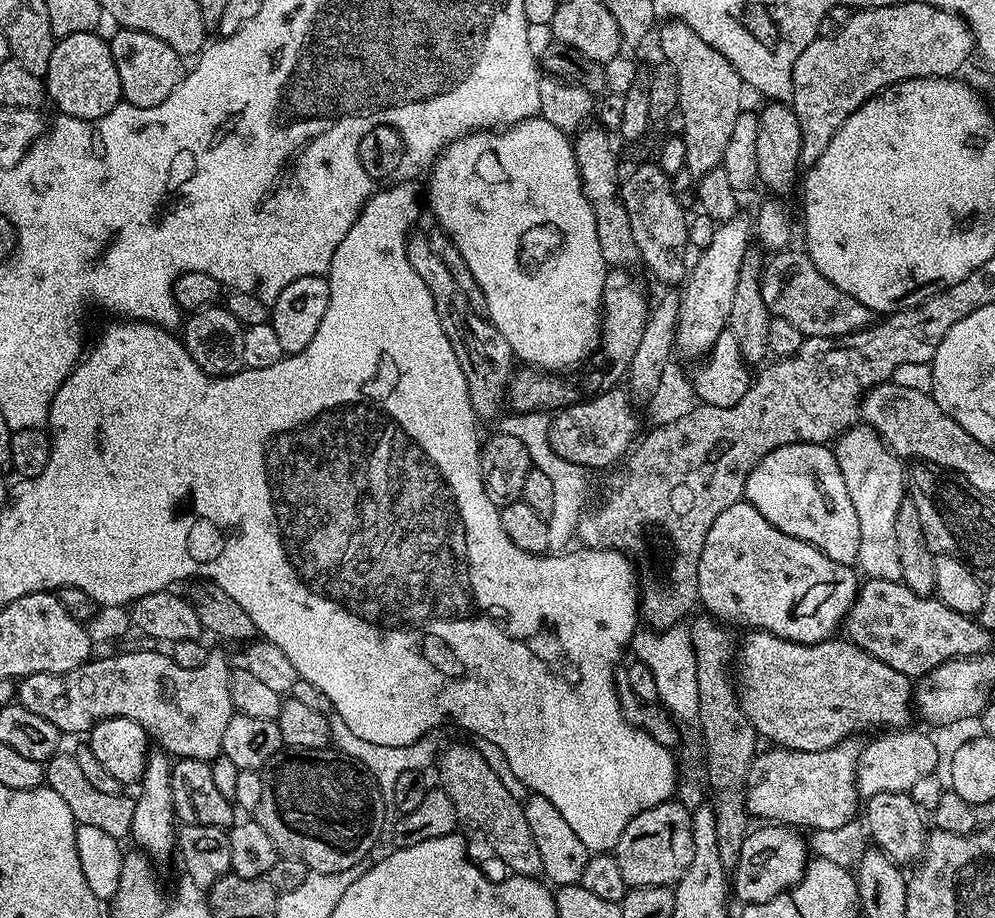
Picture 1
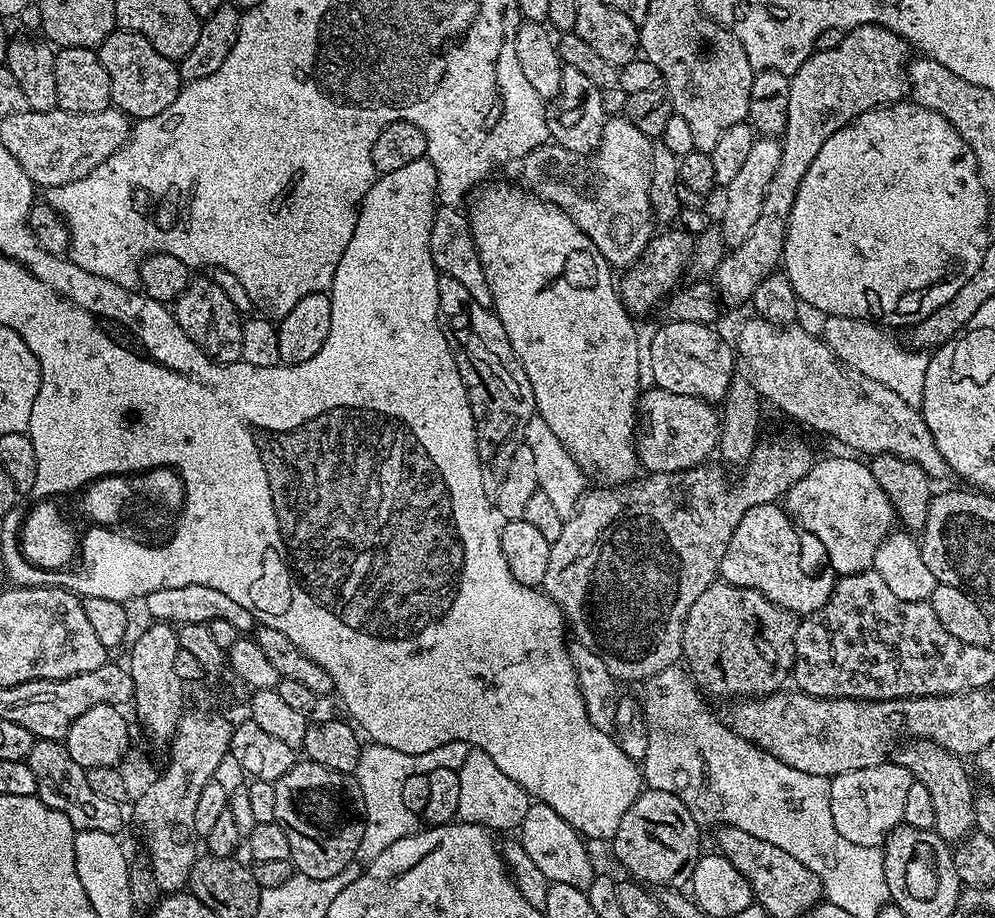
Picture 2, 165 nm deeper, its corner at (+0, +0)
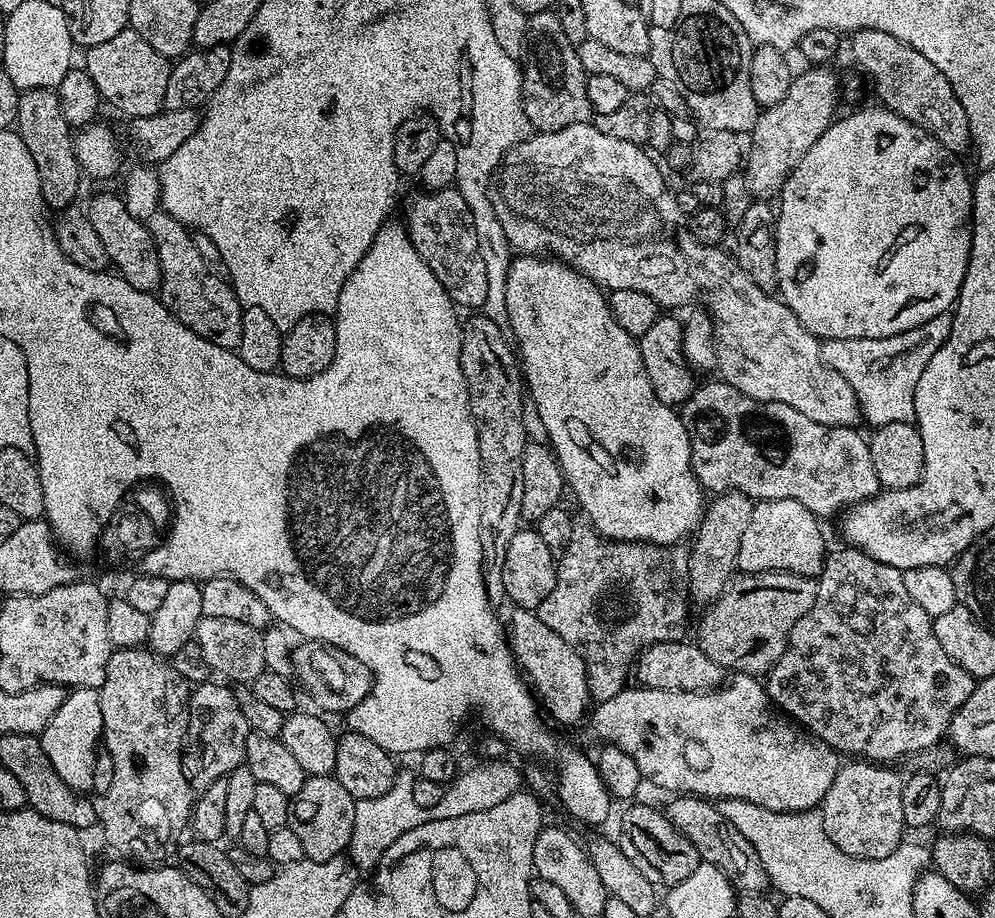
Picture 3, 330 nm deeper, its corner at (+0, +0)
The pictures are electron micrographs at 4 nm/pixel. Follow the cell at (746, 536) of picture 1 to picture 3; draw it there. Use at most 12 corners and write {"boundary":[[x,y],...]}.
{"boundary":[[790,498],[758,500],[741,573],[819,577],[821,517]]}

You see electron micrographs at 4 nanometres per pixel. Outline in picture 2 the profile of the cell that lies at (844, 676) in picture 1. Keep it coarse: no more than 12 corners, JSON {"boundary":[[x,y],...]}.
{"boundary":[[932,740],[894,756],[922,782],[934,830],[959,842],[975,827],[965,761]]}

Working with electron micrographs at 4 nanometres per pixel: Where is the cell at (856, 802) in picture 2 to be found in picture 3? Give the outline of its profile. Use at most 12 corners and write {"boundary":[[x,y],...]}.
{"boundary":[[848,762],[818,810],[854,858],[905,839],[904,780]]}

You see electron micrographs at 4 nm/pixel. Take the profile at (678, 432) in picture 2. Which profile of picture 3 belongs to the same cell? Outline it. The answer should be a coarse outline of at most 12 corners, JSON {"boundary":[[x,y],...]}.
{"boundary":[[712,378],[679,409],[712,494],[827,518],[881,491],[866,436]]}

